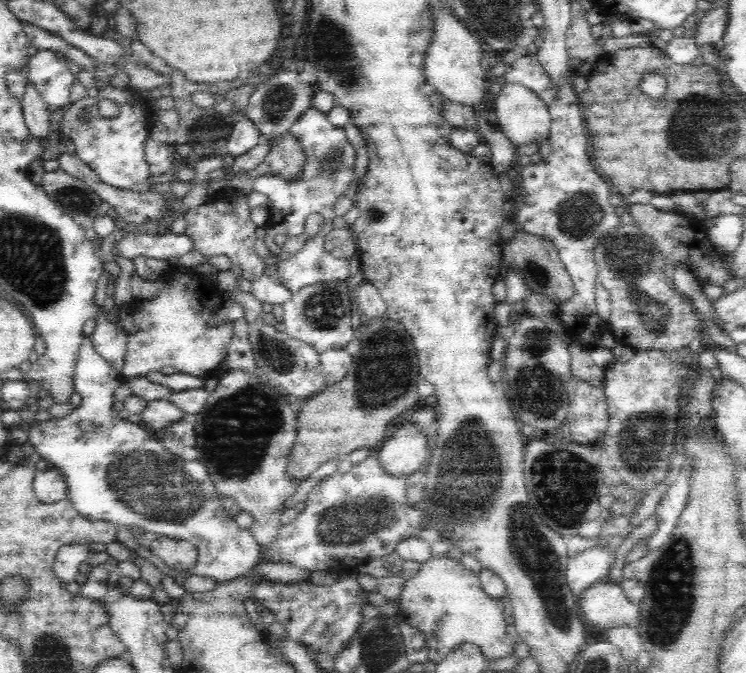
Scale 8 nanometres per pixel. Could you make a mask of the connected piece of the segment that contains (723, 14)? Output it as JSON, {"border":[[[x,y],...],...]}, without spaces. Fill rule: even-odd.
{"border":[[[728,5],[708,10],[705,16],[696,22],[695,29],[690,32],[698,48],[706,44],[720,46],[728,18],[730,18]]]}

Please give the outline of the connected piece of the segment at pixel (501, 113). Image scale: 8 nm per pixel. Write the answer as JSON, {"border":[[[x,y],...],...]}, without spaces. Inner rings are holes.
{"border":[[[504,83],[500,93],[495,98],[496,122],[495,125],[510,140],[510,143],[519,148],[531,143],[544,144],[550,138],[551,117],[547,105],[537,94],[520,84]]]}

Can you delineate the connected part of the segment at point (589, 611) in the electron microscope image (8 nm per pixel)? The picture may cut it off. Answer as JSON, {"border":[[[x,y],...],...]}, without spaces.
{"border":[[[598,582],[590,586],[579,597],[579,606],[583,620],[601,629],[612,629],[622,626],[630,626],[636,629],[641,622],[641,606],[631,602],[626,597],[621,586],[613,582]]]}

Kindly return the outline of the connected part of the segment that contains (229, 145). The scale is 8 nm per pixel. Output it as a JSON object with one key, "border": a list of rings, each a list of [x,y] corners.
{"border":[[[239,115],[231,128],[231,134],[225,144],[223,153],[229,154],[233,158],[240,157],[260,142],[262,142],[262,135],[254,127],[254,123],[245,115]]]}

